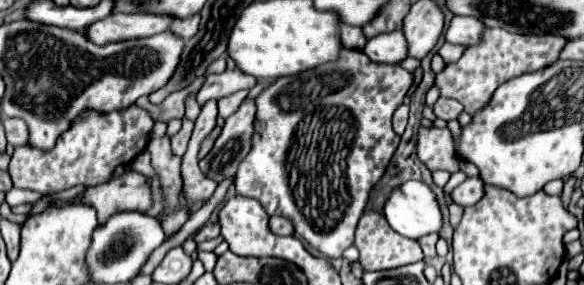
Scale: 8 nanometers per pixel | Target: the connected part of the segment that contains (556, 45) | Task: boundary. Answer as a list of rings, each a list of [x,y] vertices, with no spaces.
[[[490,28],[484,32],[484,40],[478,46],[468,48],[458,62],[448,64],[440,74],[436,74],[436,86],[440,88],[440,96],[458,100],[464,110],[474,116],[484,106],[488,106],[496,88],[506,80],[542,70],[556,62],[564,44],[566,40],[560,36],[524,36],[510,34],[502,28]]]

